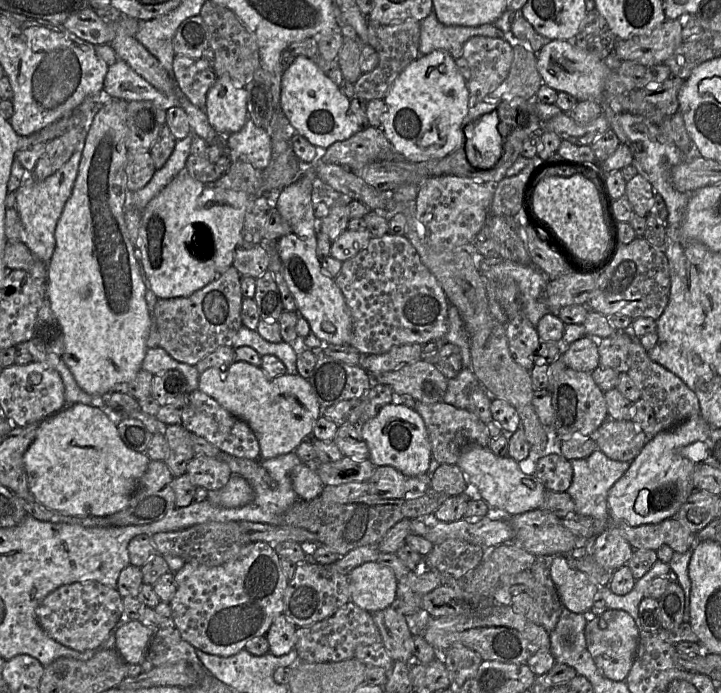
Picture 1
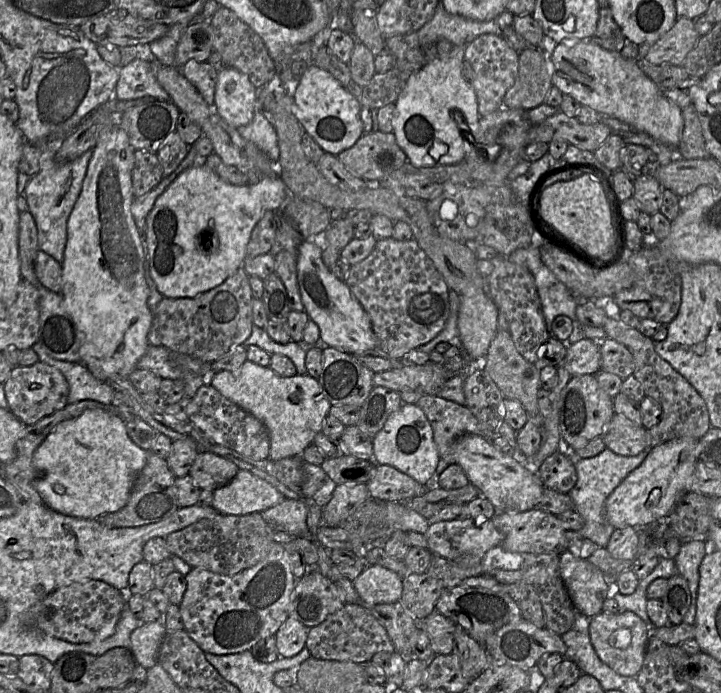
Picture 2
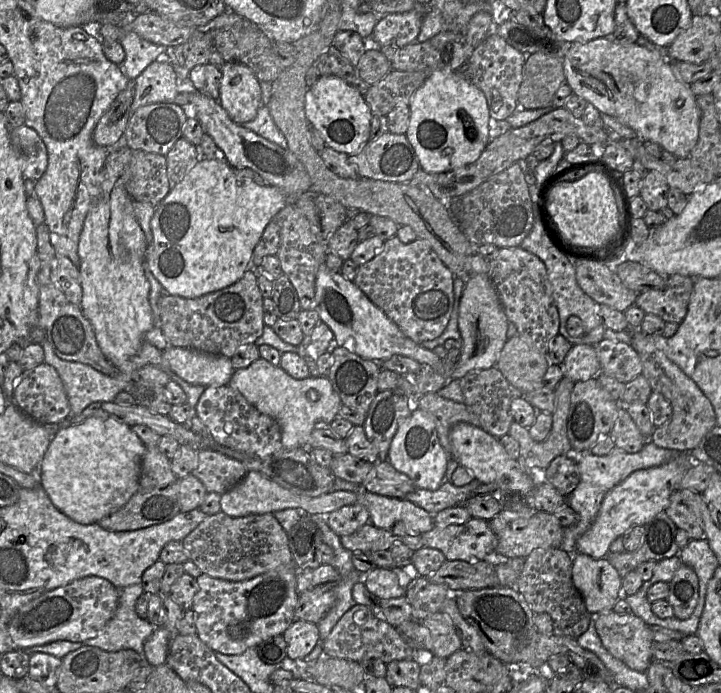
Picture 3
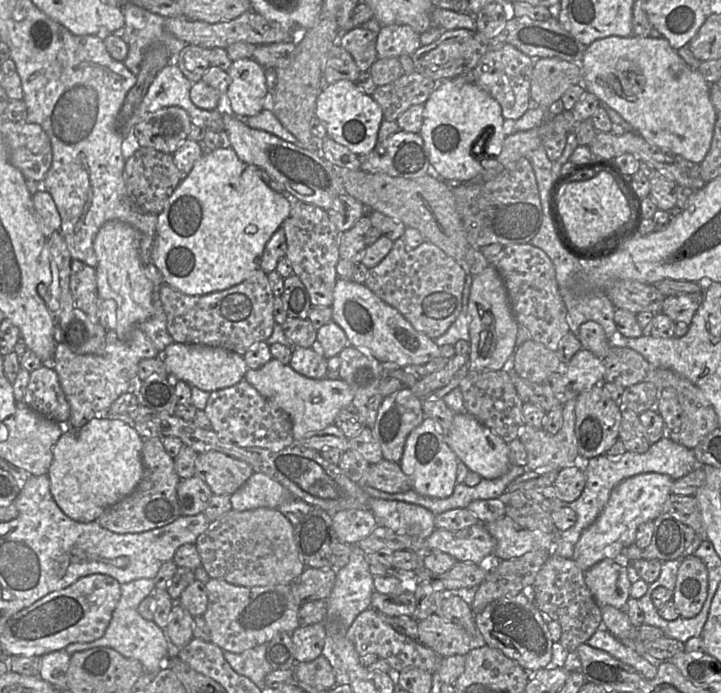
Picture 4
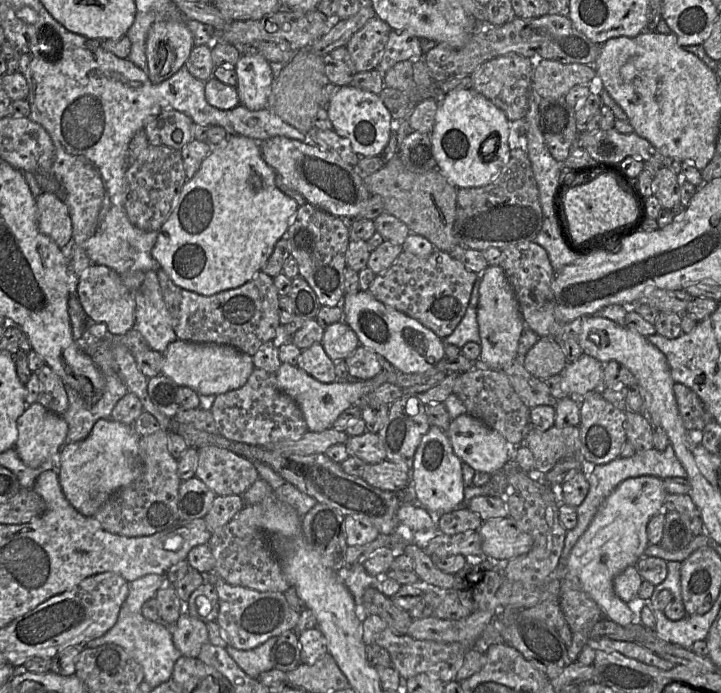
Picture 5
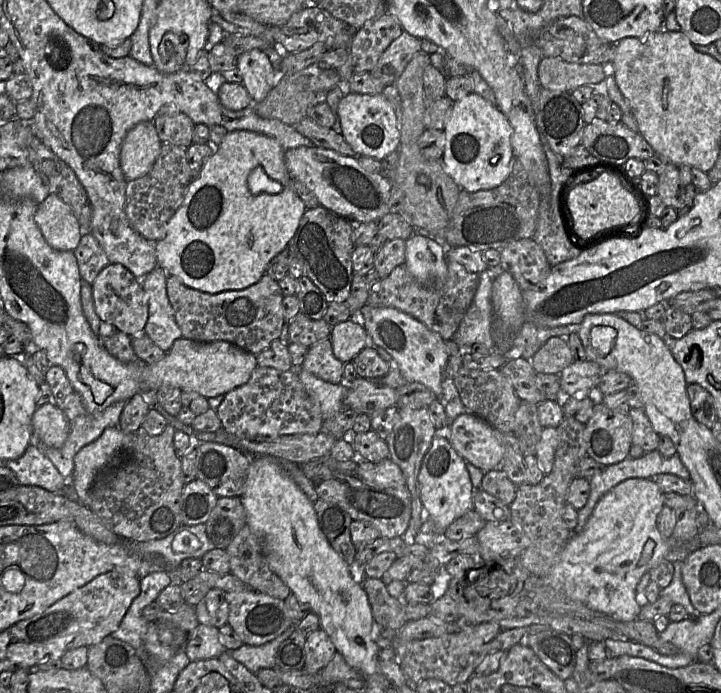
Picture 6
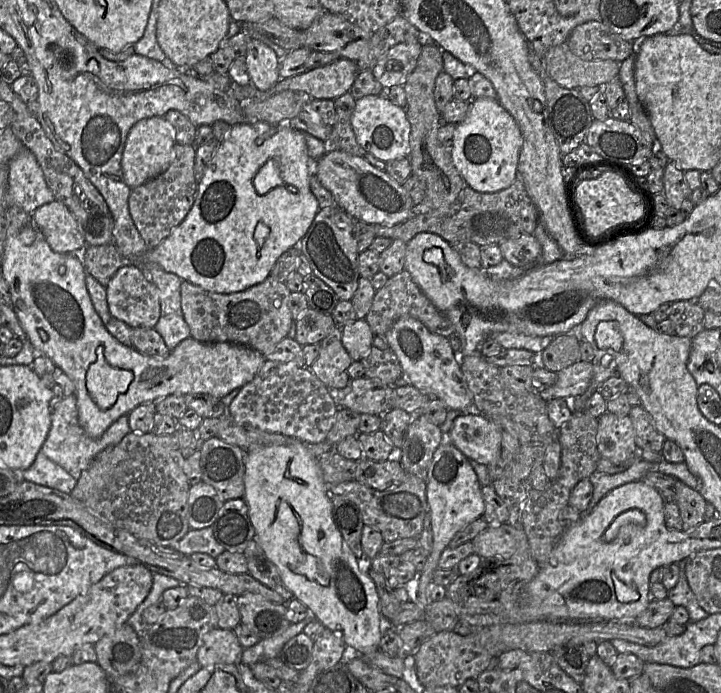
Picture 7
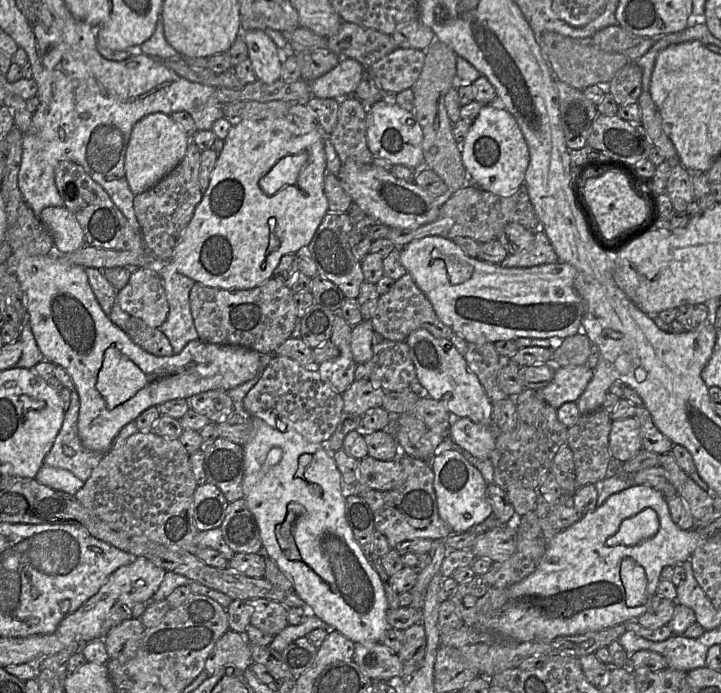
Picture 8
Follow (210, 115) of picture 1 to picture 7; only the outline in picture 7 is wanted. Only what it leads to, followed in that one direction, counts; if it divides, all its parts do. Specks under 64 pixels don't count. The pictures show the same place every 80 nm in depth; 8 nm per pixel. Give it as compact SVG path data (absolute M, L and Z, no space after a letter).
M251 39L244 58L250 83L258 90L267 91L281 79L279 57L264 42Z

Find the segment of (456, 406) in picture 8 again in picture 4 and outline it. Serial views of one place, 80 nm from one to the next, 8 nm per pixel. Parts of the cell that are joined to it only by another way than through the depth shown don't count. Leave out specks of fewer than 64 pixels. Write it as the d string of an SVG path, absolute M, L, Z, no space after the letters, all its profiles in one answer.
M338 278L331 308L332 321L343 329L350 346L363 350L380 363L392 363L403 369L441 357L440 347L432 338L415 330L399 311L378 298L364 284Z

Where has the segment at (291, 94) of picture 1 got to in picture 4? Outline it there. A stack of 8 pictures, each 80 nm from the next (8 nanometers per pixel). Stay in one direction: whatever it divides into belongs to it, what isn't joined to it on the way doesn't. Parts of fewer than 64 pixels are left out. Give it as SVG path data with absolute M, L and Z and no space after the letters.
M339 80L329 84L317 98L315 116L322 122L327 137L362 156L373 151L378 143L380 125L384 120L381 106L353 82Z

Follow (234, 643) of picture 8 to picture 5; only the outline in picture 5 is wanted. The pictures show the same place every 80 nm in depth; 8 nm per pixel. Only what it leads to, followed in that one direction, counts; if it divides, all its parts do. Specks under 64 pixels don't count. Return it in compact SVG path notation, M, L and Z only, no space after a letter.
M182 612L170 627L175 647L188 658L198 658L201 648L209 642L206 623Z

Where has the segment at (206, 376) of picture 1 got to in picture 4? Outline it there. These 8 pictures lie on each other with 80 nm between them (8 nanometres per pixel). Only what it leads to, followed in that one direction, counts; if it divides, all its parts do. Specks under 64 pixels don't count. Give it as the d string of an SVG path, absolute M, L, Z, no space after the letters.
M275 359L270 360L259 369L248 369L244 380L289 416L295 441L334 424L339 411L351 405L354 397L351 387L340 379L310 379Z

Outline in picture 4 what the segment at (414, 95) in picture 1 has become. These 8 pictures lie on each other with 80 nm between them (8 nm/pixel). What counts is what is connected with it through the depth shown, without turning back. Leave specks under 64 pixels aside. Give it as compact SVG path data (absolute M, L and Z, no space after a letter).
M454 79L437 82L437 88L424 103L423 124L419 135L424 141L429 162L444 181L468 182L484 170L475 160L481 141L487 135L494 137L494 129L501 129L501 150L507 137L503 129L505 118L499 103L473 83Z

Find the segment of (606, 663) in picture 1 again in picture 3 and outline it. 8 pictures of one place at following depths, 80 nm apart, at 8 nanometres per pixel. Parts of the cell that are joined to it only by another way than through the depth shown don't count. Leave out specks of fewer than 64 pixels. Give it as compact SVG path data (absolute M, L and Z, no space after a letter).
M609 611L599 614L596 631L607 651L632 670L646 672L650 663L652 639L650 627L638 616Z

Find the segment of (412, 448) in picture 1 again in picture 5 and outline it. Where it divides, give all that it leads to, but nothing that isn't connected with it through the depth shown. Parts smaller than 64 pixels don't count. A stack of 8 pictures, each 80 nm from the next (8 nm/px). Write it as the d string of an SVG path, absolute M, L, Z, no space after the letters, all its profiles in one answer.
M432 425L422 437L415 452L410 472L416 502L434 514L442 514L460 508L464 502L465 484L462 461L455 454L447 432Z

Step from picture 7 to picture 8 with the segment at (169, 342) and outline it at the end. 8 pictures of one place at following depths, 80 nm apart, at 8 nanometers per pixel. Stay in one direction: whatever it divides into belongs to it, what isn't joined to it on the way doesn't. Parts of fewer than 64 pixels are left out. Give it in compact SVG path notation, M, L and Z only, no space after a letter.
M153 261L142 269L153 271L162 281L169 312L159 329L169 339L174 354L193 340L199 340L190 309L190 291L195 282L178 273L170 261Z

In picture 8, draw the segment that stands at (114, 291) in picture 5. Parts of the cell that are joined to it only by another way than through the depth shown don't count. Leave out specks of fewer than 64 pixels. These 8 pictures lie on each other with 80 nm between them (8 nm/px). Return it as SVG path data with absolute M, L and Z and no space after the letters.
M142 268L132 269L127 284L116 294L116 303L131 317L141 319L148 326L159 328L167 319L169 305L161 279Z

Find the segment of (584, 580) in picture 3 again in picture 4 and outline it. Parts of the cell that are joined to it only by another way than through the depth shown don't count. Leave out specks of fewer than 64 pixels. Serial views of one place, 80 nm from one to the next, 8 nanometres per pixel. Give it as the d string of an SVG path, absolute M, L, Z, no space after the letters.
M602 560L584 572L587 587L600 607L611 605L621 609L630 598L630 589L634 579L634 569L631 563L619 560Z

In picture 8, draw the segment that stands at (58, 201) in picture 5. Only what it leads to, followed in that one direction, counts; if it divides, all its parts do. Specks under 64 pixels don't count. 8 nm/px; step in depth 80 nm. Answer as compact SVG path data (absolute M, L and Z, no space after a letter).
M65 206L46 207L41 211L39 219L51 233L57 253L71 253L86 244L81 225Z

